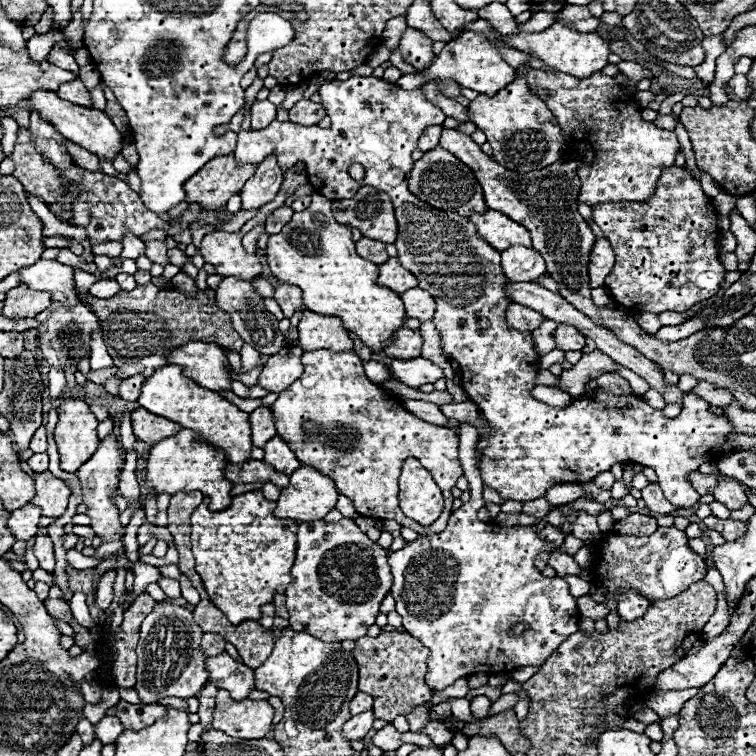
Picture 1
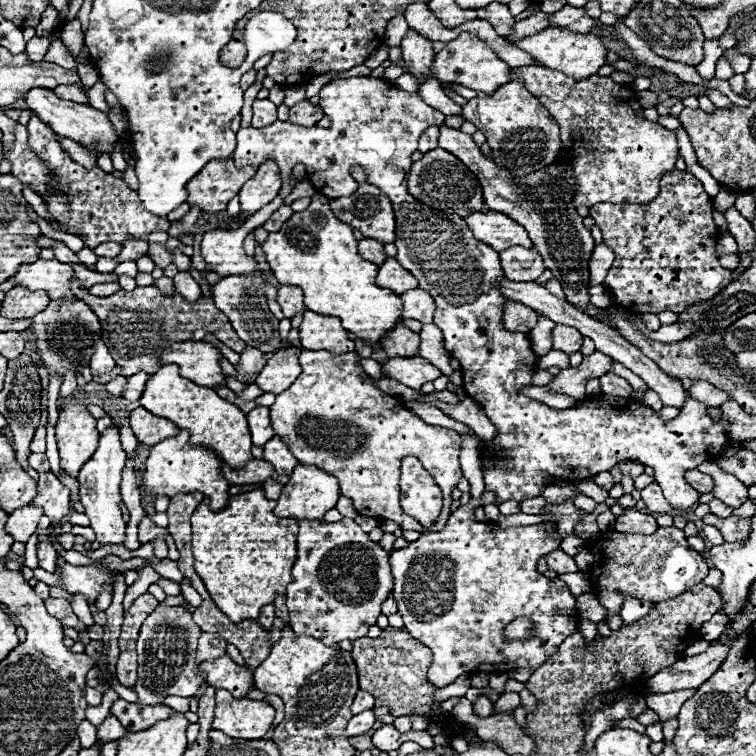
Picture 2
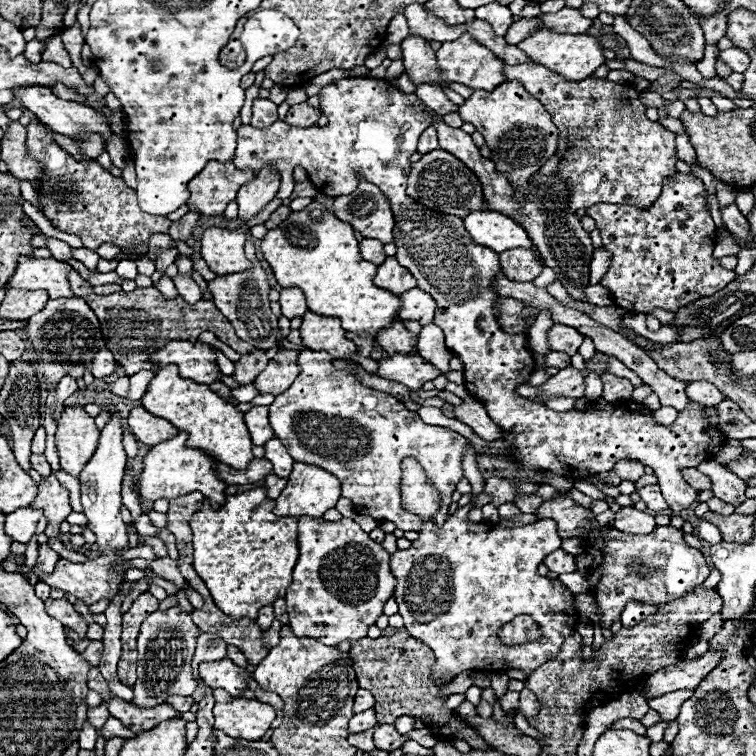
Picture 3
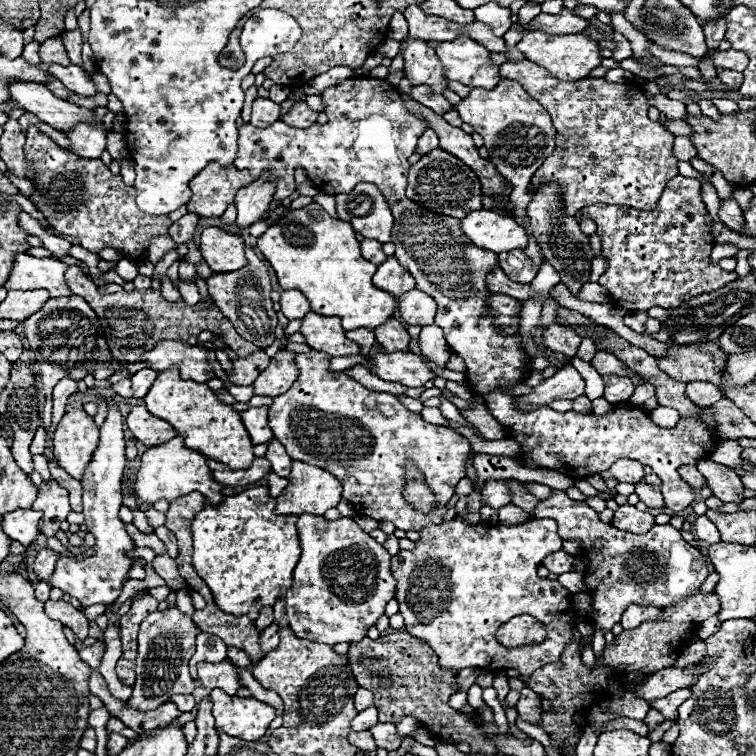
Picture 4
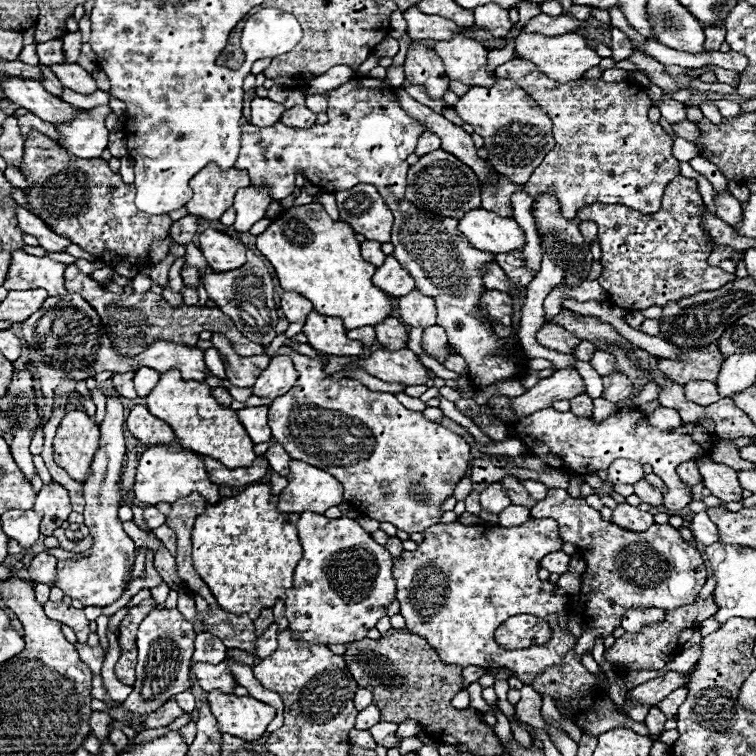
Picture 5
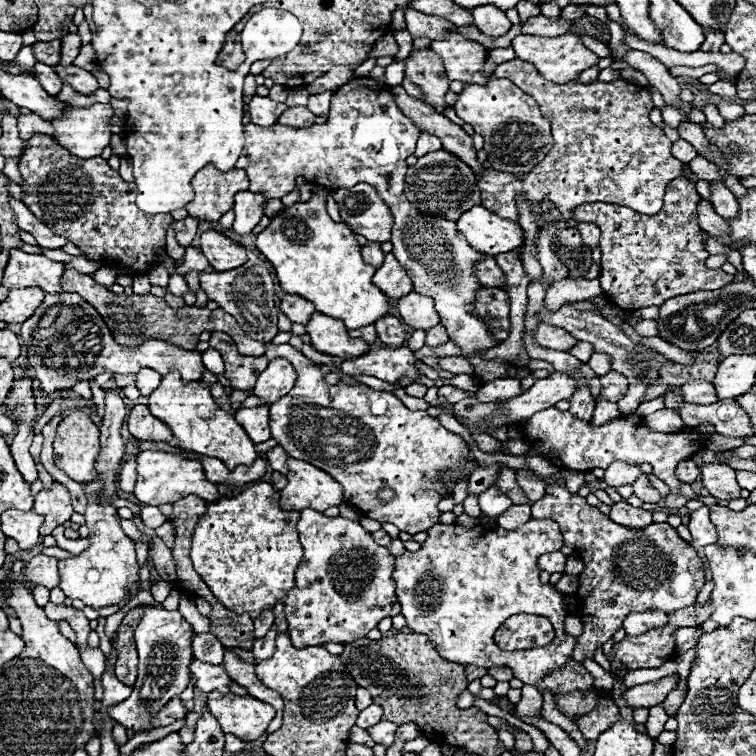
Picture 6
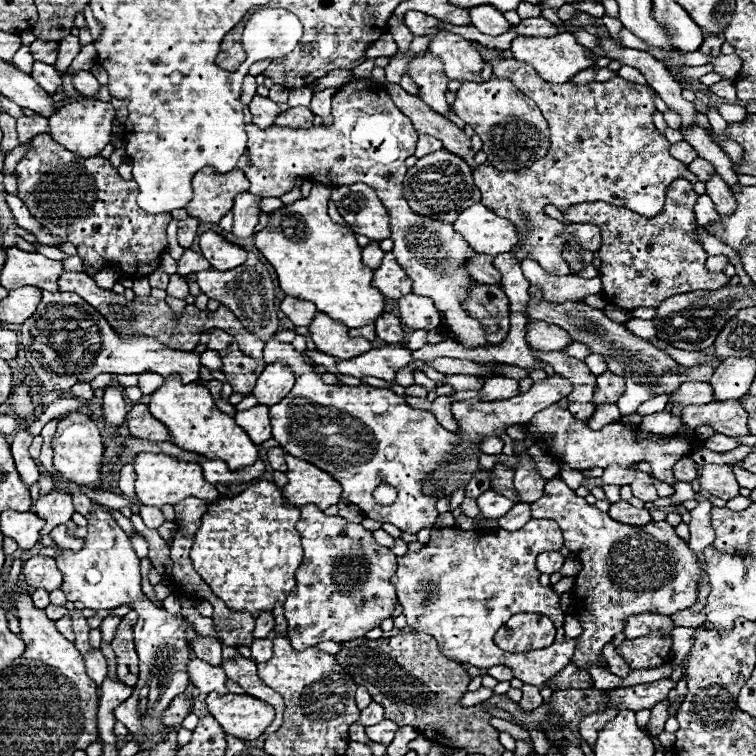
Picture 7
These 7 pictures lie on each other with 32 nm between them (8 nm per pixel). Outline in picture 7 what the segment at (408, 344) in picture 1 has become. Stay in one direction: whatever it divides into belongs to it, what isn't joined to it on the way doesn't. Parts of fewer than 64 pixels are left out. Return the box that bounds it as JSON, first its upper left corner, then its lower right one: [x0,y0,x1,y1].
[376,312,404,344]

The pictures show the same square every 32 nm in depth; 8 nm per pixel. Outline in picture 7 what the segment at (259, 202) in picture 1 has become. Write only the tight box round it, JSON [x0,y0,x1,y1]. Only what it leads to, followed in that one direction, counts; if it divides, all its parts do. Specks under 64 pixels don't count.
[232,194,260,238]

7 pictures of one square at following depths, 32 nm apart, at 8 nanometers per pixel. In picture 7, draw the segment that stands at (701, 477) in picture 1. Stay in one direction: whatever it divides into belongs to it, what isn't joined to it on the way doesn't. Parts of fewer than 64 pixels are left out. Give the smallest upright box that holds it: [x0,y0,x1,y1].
[672,456,696,482]

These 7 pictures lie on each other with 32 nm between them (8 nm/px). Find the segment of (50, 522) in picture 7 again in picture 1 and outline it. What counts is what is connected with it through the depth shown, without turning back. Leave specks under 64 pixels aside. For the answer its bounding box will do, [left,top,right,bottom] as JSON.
[32,470,70,518]

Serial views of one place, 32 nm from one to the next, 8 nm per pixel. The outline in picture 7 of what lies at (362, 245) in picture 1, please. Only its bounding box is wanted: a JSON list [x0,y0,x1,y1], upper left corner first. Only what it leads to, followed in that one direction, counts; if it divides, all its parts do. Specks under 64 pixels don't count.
[362,242,384,270]

